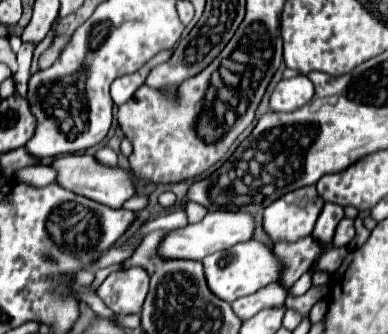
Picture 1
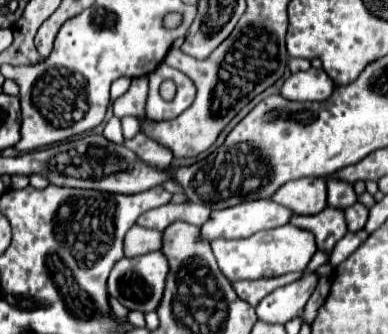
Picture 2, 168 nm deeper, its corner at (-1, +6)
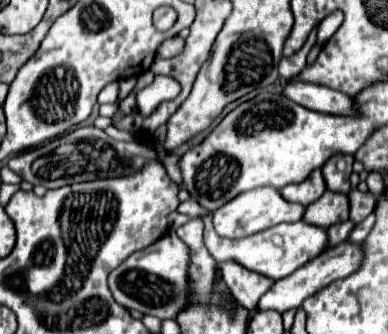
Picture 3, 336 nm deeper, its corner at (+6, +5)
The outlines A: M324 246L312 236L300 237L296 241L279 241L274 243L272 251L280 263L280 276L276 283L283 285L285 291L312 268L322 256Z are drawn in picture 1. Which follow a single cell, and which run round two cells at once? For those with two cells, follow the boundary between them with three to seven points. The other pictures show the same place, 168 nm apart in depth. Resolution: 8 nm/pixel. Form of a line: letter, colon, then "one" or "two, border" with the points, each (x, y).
A: one

